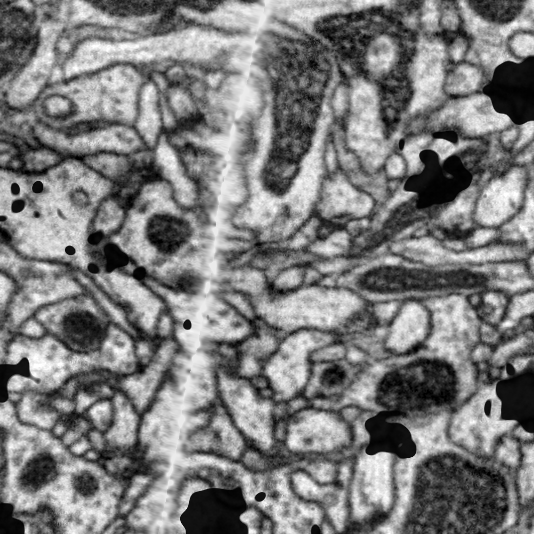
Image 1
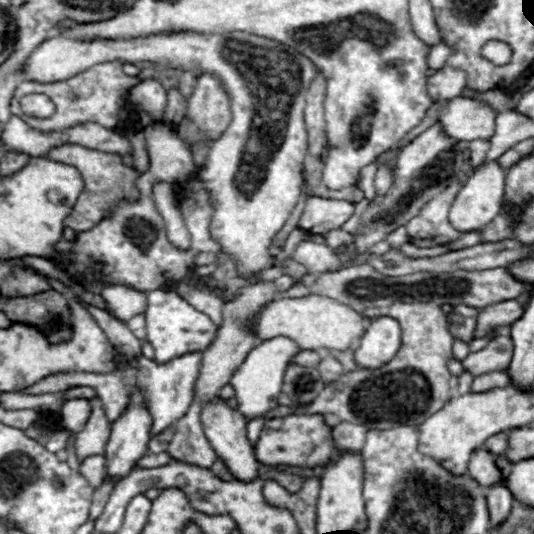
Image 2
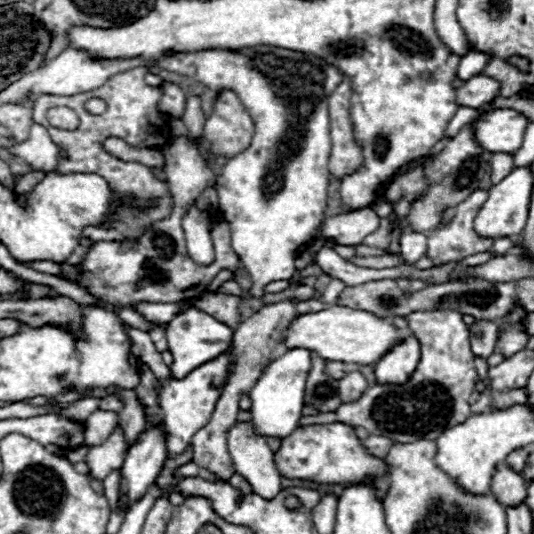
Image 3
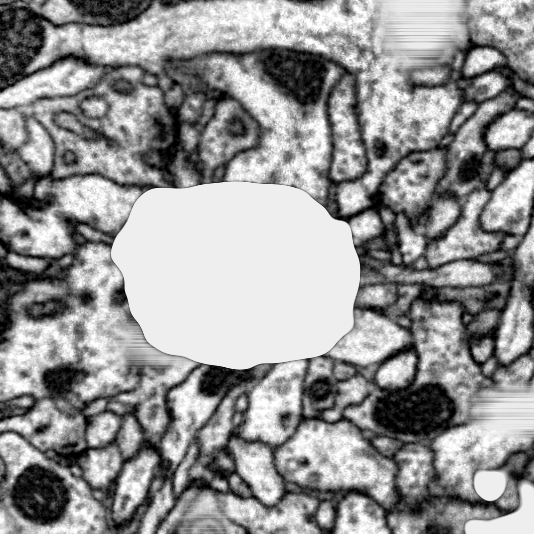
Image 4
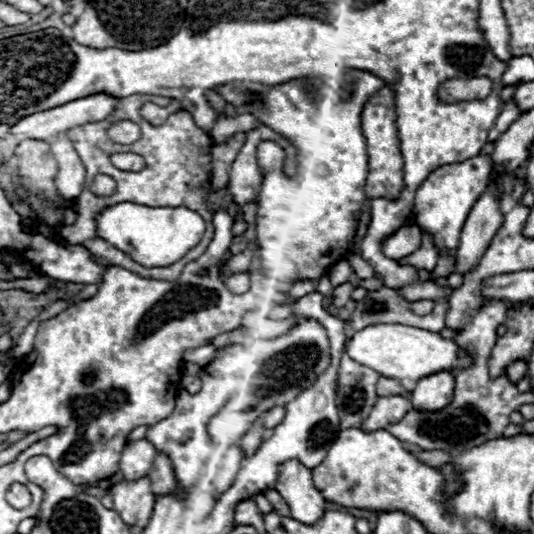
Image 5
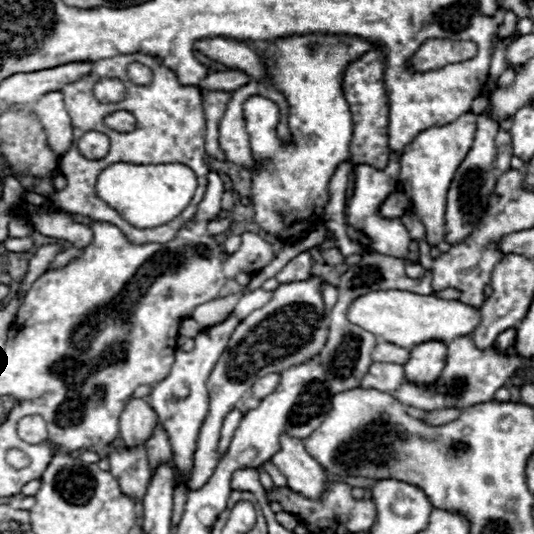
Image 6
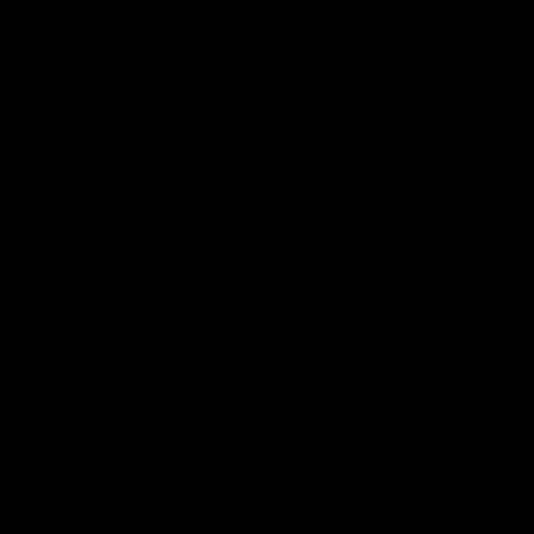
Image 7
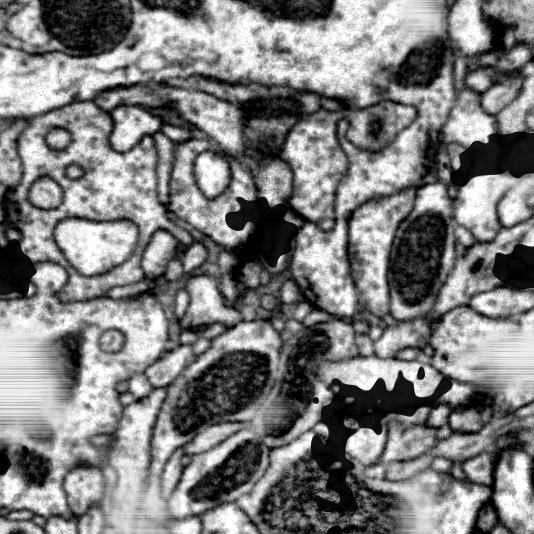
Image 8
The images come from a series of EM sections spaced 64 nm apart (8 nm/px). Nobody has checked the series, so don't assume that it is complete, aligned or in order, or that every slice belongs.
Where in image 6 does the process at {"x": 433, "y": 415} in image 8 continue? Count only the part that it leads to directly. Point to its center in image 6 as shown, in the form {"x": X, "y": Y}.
{"x": 505, "y": 341}

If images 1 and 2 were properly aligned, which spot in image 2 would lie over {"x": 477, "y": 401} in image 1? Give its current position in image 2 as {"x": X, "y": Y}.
{"x": 448, "y": 409}

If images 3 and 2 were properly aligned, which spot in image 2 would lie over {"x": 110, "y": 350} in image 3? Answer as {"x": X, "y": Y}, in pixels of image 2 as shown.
{"x": 89, "y": 340}

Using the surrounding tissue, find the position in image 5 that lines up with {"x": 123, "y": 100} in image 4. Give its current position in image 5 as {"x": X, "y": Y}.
{"x": 156, "y": 126}

